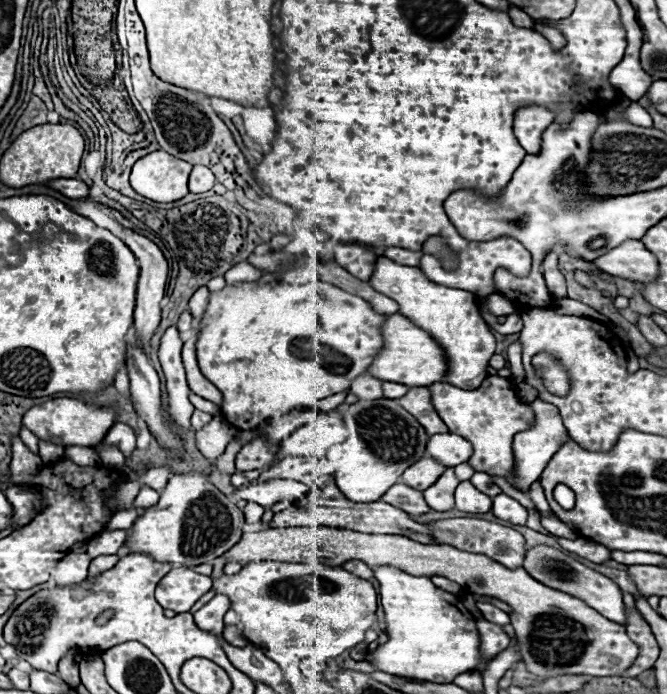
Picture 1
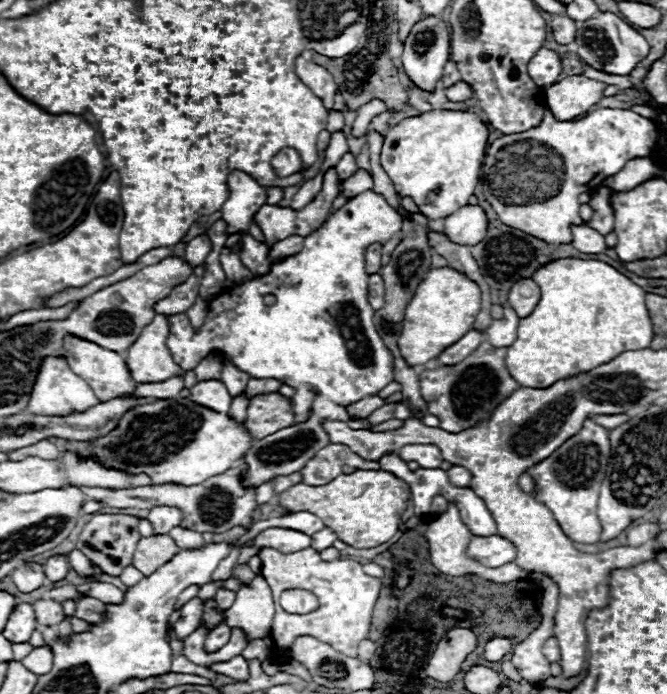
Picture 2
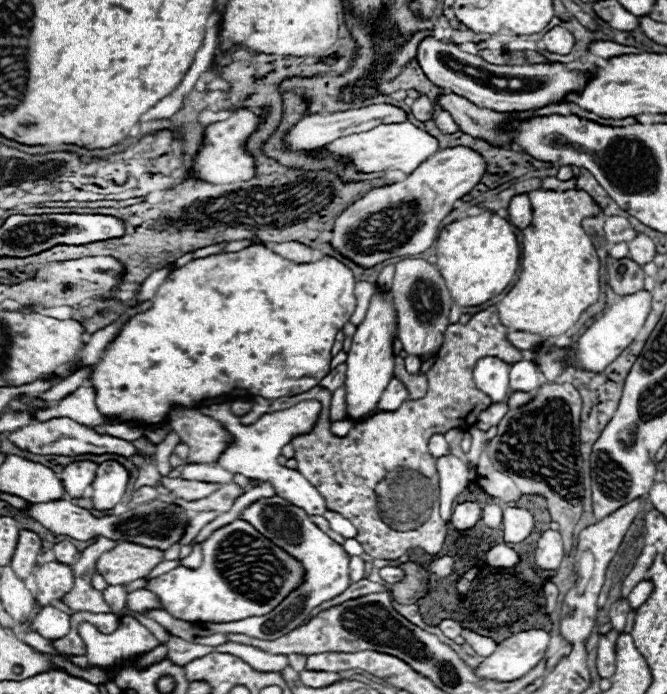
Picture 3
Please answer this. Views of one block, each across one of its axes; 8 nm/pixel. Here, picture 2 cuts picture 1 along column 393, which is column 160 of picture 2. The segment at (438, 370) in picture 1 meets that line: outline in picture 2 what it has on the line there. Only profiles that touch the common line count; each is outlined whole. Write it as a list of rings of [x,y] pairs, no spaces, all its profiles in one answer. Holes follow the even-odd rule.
[[[158,314],[148,326],[142,328],[142,334],[136,338],[136,342],[124,352],[126,366],[134,376],[136,384],[162,382],[182,372],[180,366],[170,358],[166,338],[168,338],[166,316]]]

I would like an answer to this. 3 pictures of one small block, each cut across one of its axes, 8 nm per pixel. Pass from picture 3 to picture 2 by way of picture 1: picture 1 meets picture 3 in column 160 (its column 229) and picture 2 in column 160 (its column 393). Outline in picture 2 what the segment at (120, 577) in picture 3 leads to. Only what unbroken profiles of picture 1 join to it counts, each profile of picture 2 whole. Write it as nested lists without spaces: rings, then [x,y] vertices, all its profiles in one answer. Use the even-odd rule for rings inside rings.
[[[154,534],[148,538],[140,538],[134,552],[132,566],[136,566],[144,576],[148,576],[178,552],[180,548],[168,534]]]

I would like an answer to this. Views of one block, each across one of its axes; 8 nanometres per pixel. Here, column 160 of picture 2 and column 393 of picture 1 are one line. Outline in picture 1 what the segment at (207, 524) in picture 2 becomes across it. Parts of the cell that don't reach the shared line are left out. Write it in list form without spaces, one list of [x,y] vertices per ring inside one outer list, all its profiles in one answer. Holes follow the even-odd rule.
[[[394,484],[384,496],[382,496],[384,502],[408,512],[410,516],[420,516],[420,514],[426,514],[430,510],[430,506],[426,504],[424,500],[424,494],[420,490],[414,490],[406,484]]]

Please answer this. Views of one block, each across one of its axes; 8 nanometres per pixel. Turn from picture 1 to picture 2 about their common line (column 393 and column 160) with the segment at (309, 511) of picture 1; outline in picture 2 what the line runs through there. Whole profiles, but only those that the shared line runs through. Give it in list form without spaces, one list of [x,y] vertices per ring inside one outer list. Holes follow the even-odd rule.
[[[158,506],[148,512],[148,520],[154,528],[154,534],[168,534],[170,528],[182,522],[182,510],[174,506]]]

